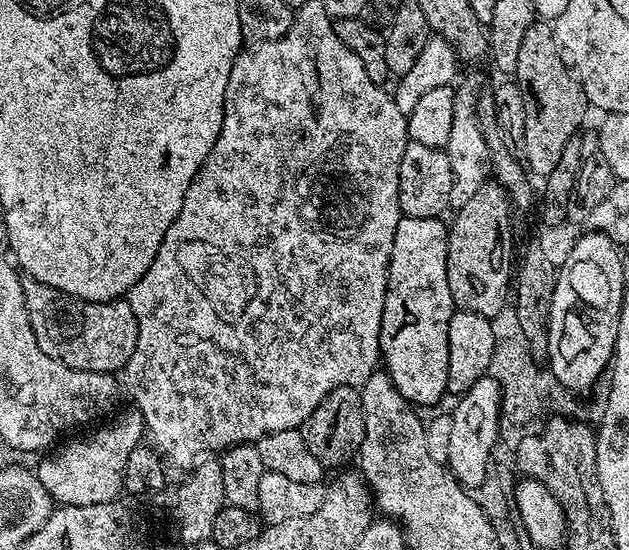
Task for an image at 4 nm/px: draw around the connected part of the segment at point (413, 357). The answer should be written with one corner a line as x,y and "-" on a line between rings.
403,217
397,225
397,237
393,237
393,253
387,270
387,292
385,293
385,305
381,313
381,333
379,334
379,354
382,366
390,375
393,385
412,405
419,403
435,403
439,398
447,395
447,370
449,369
449,321
456,310
453,297
449,293
449,277
447,276
447,233
448,224
442,218
426,219
425,217

